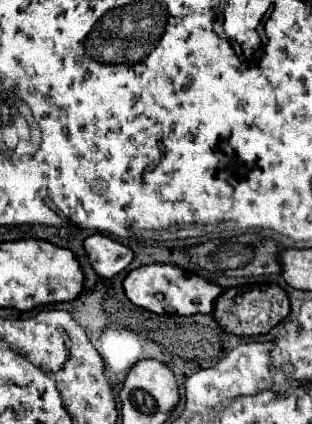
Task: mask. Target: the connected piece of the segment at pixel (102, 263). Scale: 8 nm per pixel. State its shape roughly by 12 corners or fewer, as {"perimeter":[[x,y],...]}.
{"perimeter":[[94,233],[84,251],[96,275],[110,279],[126,269],[132,251]]}

